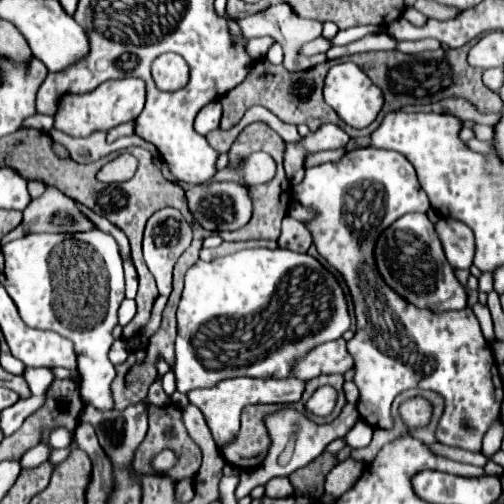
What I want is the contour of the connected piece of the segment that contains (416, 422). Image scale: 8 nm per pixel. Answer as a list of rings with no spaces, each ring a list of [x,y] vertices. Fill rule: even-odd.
[[[412,398],[412,400],[406,400],[402,406],[400,406],[400,414],[404,418],[404,422],[412,428],[416,426],[424,426],[428,424],[430,420],[430,414],[432,414],[432,408],[426,400],[422,398]]]

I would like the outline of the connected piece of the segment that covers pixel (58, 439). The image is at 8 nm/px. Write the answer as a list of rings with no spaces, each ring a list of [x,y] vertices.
[[[58,426],[50,434],[50,446],[52,448],[66,448],[72,442],[72,430],[66,426]]]

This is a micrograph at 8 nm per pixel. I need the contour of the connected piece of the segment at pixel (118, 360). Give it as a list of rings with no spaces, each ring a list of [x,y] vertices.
[[[116,340],[110,348],[110,360],[114,364],[122,364],[124,360],[128,358],[128,348],[126,348],[126,342],[124,340]]]

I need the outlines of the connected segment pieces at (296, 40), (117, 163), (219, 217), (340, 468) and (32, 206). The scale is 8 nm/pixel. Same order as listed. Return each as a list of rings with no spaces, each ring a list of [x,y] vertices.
[[[280,4],[280,6],[270,6],[266,12],[260,12],[260,14],[254,14],[254,16],[248,16],[248,18],[242,18],[242,20],[236,20],[244,32],[244,38],[254,38],[254,36],[270,36],[274,38],[284,50],[283,65],[288,70],[306,70],[306,68],[312,68],[314,64],[320,64],[322,58],[326,60],[326,56],[322,54],[316,54],[316,56],[302,56],[300,50],[306,42],[314,40],[320,36],[322,32],[322,24],[316,22],[316,20],[300,18],[294,14],[294,10],[286,4]]]
[[[128,152],[120,154],[118,158],[114,158],[112,162],[108,162],[100,172],[98,172],[98,180],[102,180],[105,184],[119,184],[130,180],[136,172],[136,158]]]
[[[204,182],[200,186],[192,186],[186,190],[188,208],[198,224],[206,230],[222,232],[222,230],[238,230],[246,226],[252,218],[252,198],[246,186],[230,184],[230,182]]]
[[[350,458],[336,464],[324,478],[324,490],[336,498],[342,496],[346,490],[350,490],[356,484],[356,480],[362,476],[362,470],[364,466]]]
[[[46,188],[40,198],[34,198],[24,210],[24,220],[16,230],[2,238],[2,244],[10,238],[22,238],[34,232],[88,232],[96,230],[92,220],[66,196],[56,196],[54,188]]]

